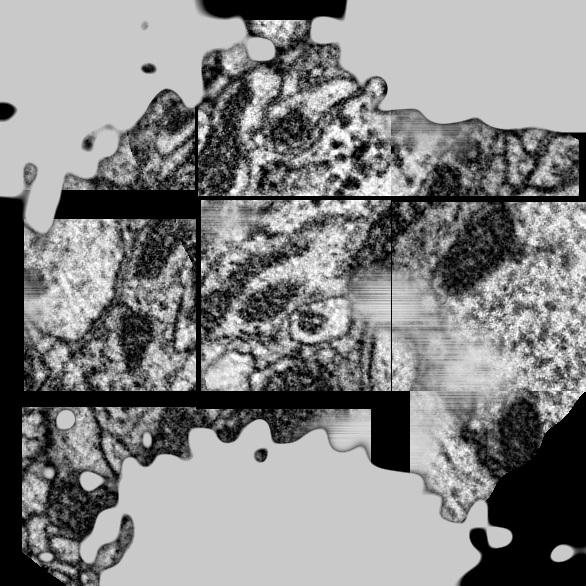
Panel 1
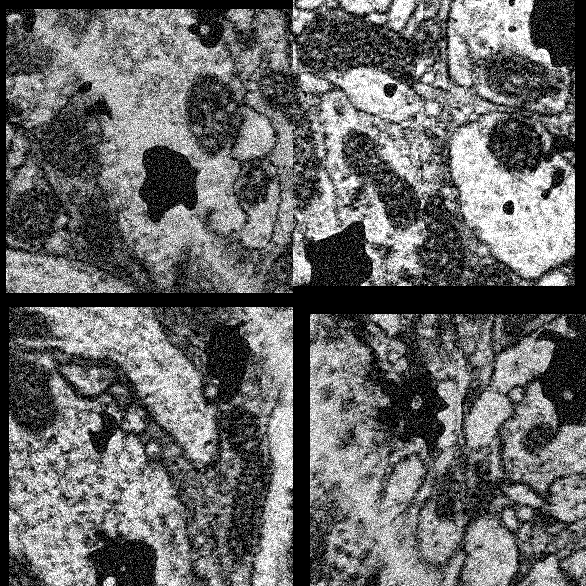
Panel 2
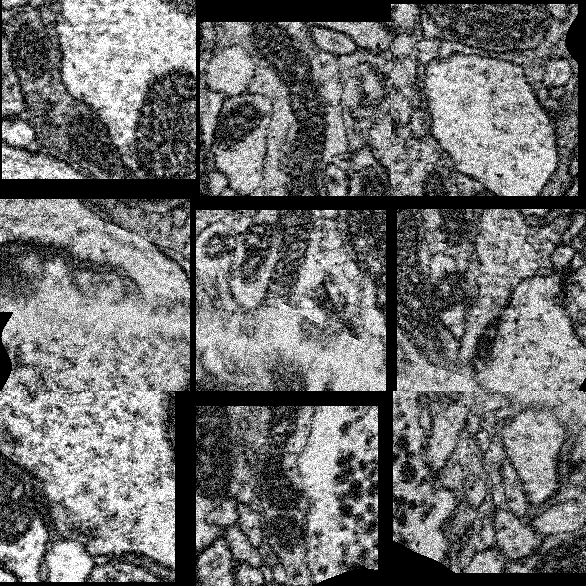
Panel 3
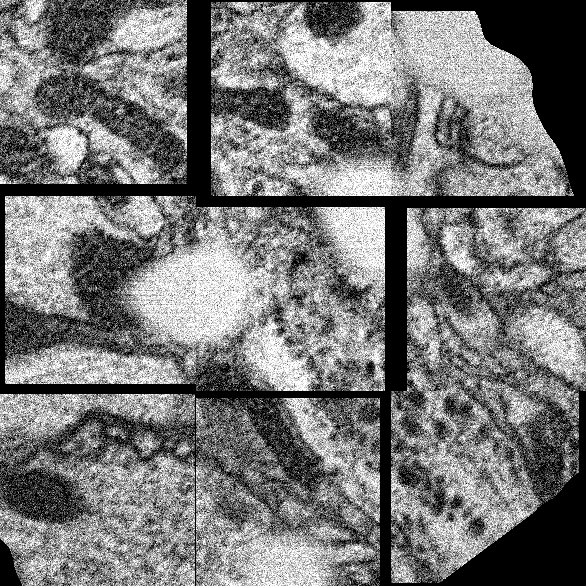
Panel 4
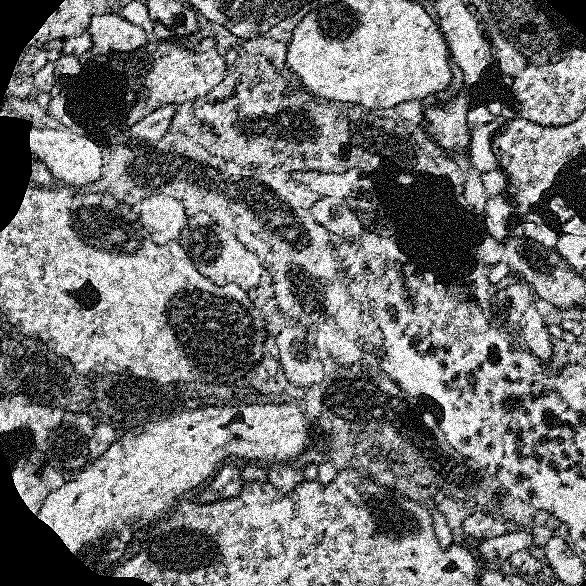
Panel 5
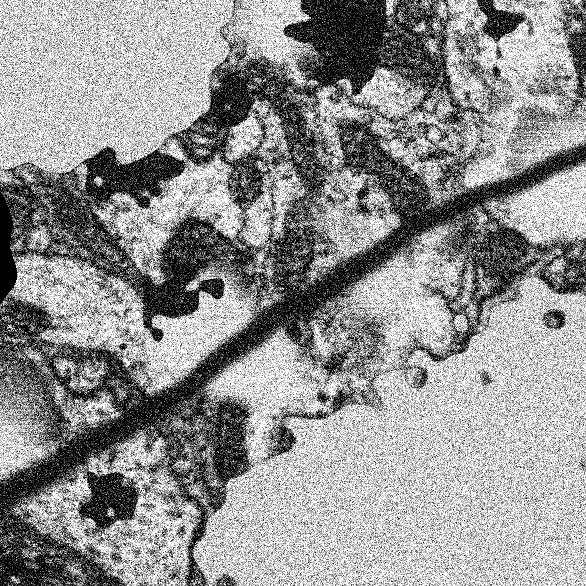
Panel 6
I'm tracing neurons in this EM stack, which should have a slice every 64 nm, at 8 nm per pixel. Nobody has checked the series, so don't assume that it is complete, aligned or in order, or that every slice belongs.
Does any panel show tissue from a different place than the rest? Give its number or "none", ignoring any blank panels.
none

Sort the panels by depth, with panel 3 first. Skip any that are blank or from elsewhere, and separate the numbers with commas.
3, 1, 5, 4, 2, 6

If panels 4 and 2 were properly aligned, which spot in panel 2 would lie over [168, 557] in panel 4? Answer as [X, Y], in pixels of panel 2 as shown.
[71, 517]

